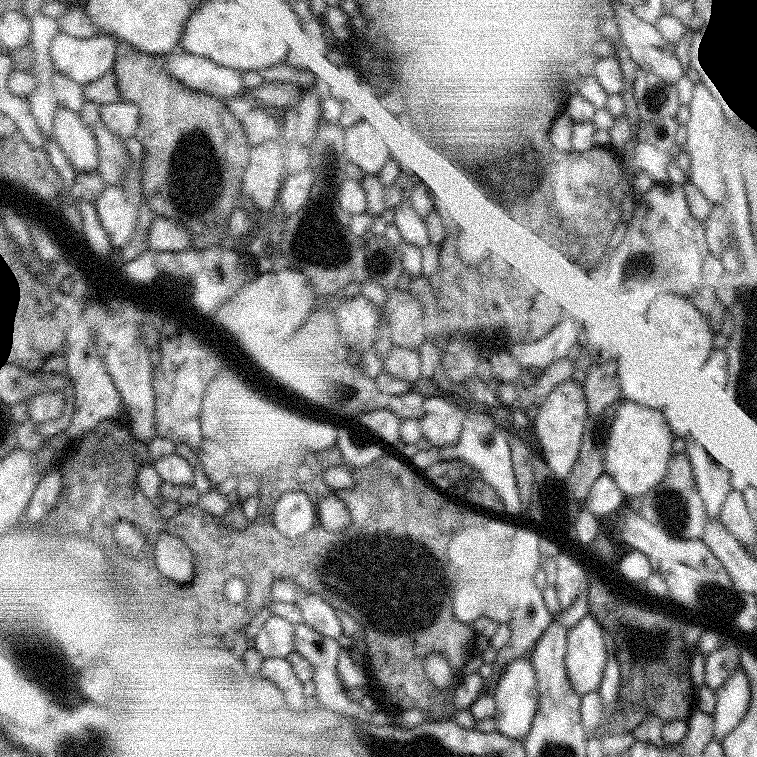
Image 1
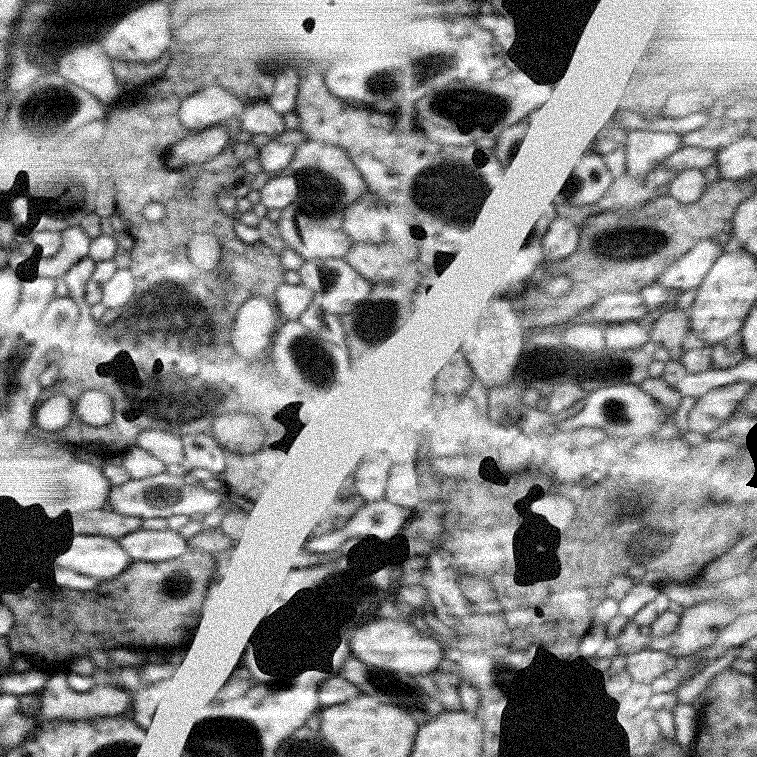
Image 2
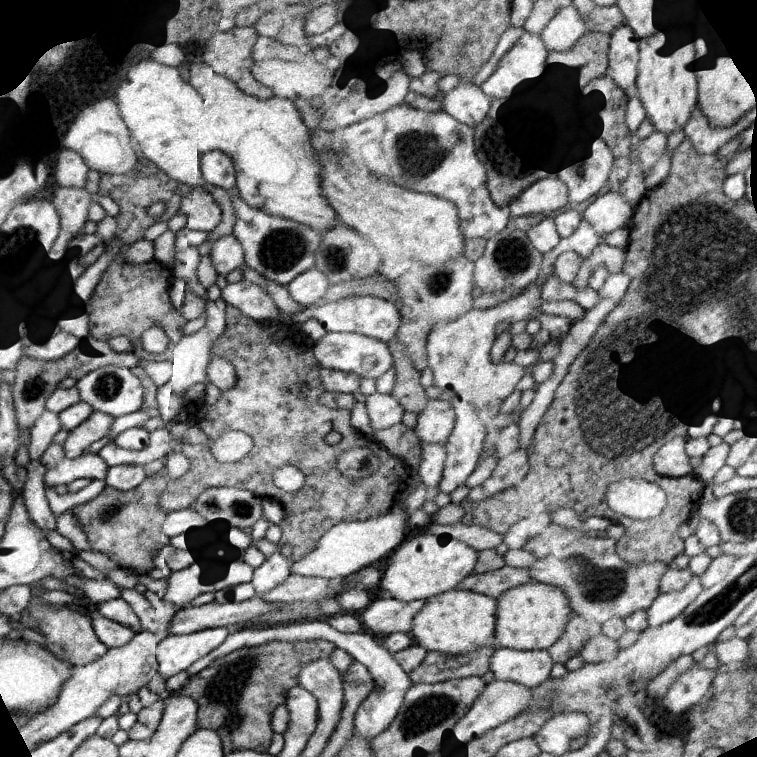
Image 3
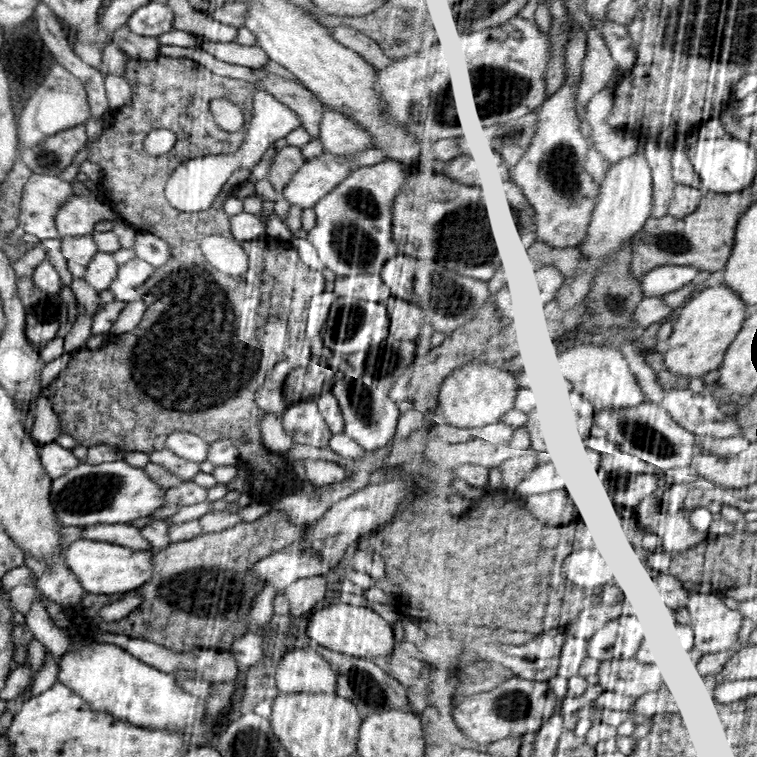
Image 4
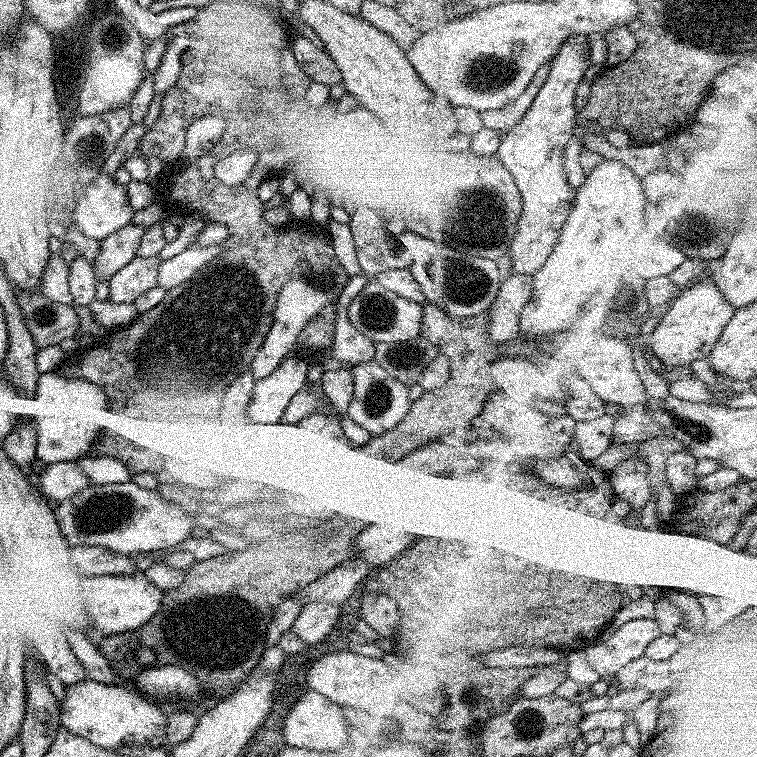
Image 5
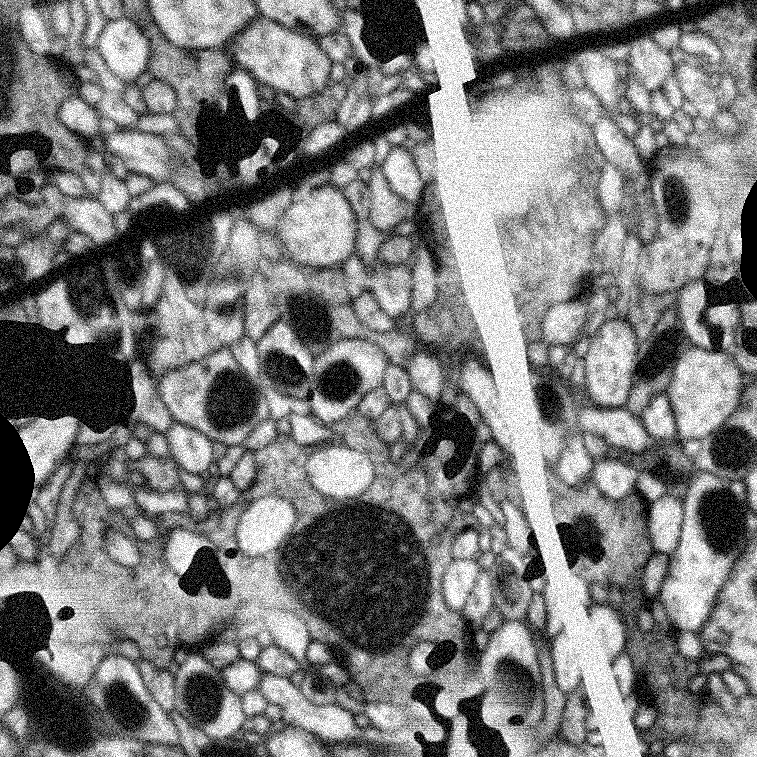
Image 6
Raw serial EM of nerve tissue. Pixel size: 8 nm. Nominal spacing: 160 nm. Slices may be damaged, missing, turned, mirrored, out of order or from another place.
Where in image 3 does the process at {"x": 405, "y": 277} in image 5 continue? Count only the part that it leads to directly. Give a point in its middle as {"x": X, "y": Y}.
{"x": 306, "y": 288}

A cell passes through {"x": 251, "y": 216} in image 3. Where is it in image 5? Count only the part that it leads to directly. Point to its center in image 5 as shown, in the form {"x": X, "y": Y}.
{"x": 385, "y": 234}

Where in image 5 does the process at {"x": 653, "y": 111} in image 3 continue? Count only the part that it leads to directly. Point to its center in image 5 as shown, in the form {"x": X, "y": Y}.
{"x": 688, "y": 335}

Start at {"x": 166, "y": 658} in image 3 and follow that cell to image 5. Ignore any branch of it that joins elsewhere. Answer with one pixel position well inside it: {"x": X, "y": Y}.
{"x": 124, "y": 603}

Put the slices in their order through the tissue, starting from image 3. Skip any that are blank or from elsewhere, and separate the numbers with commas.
3, 1, 2, 6, 4, 5

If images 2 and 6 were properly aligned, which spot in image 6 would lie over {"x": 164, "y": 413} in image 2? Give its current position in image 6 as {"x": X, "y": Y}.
{"x": 428, "y": 589}

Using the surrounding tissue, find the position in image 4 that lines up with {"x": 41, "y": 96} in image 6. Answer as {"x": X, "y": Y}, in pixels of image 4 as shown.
{"x": 691, "y": 74}

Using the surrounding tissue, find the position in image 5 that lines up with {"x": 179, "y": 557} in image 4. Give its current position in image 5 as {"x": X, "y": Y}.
{"x": 179, "y": 595}

